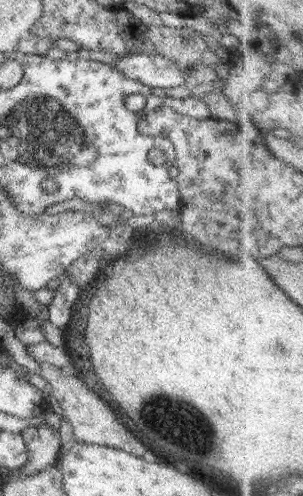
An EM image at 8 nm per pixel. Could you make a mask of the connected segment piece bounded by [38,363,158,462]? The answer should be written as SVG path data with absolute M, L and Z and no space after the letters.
M38 363L38 365L41 368L40 376L51 384L54 397L62 407L64 416L72 425L75 441L113 447L116 450L138 455L138 458L146 458L148 462L158 460L140 440L136 440L136 436L126 428L126 424L122 422L114 408L110 407L109 402L100 392L86 385L84 381L76 382L71 372L60 370L46 363Z

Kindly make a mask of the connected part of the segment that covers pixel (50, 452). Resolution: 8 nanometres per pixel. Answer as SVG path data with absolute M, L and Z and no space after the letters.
M45 424L29 425L21 435L28 447L28 462L15 475L26 478L56 466L62 454L60 433L56 429Z

